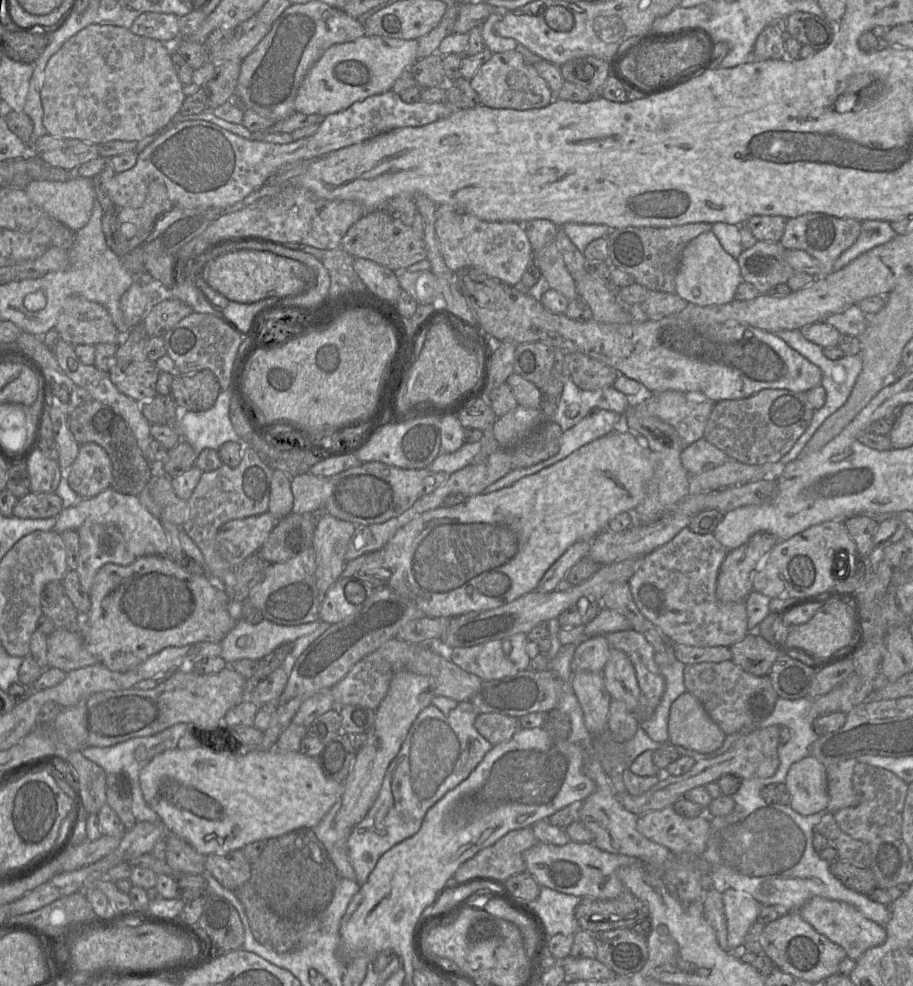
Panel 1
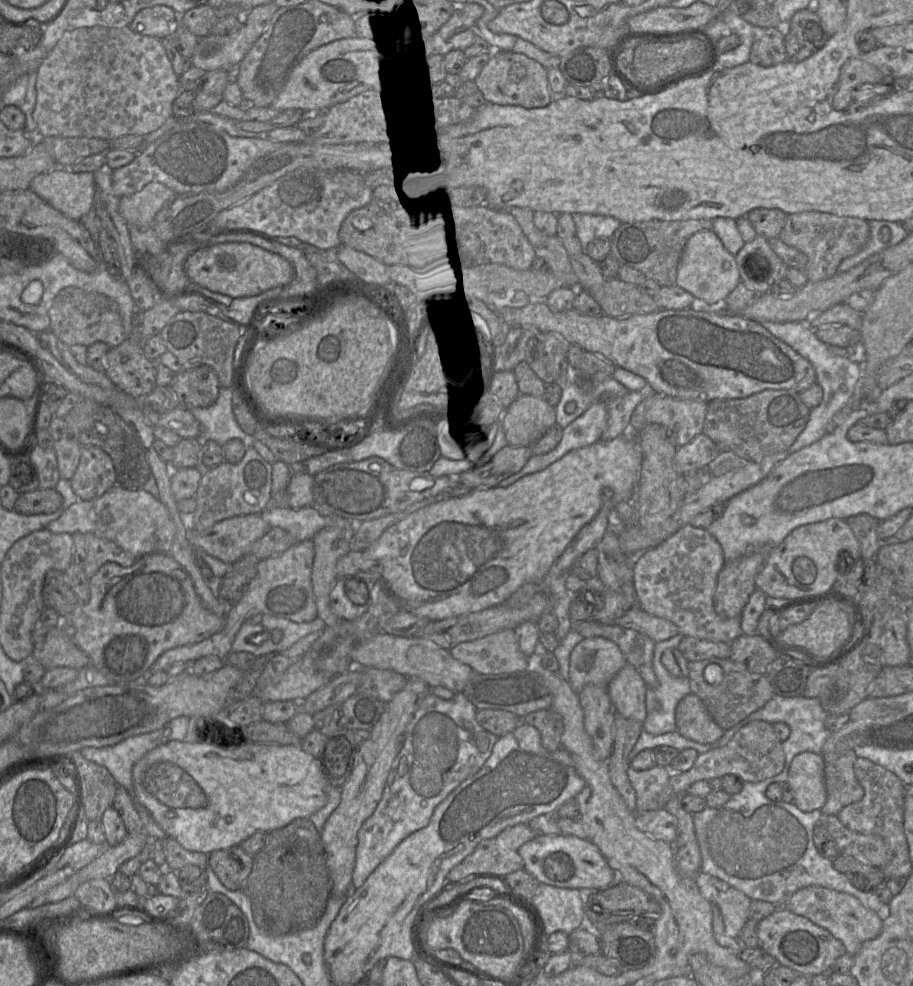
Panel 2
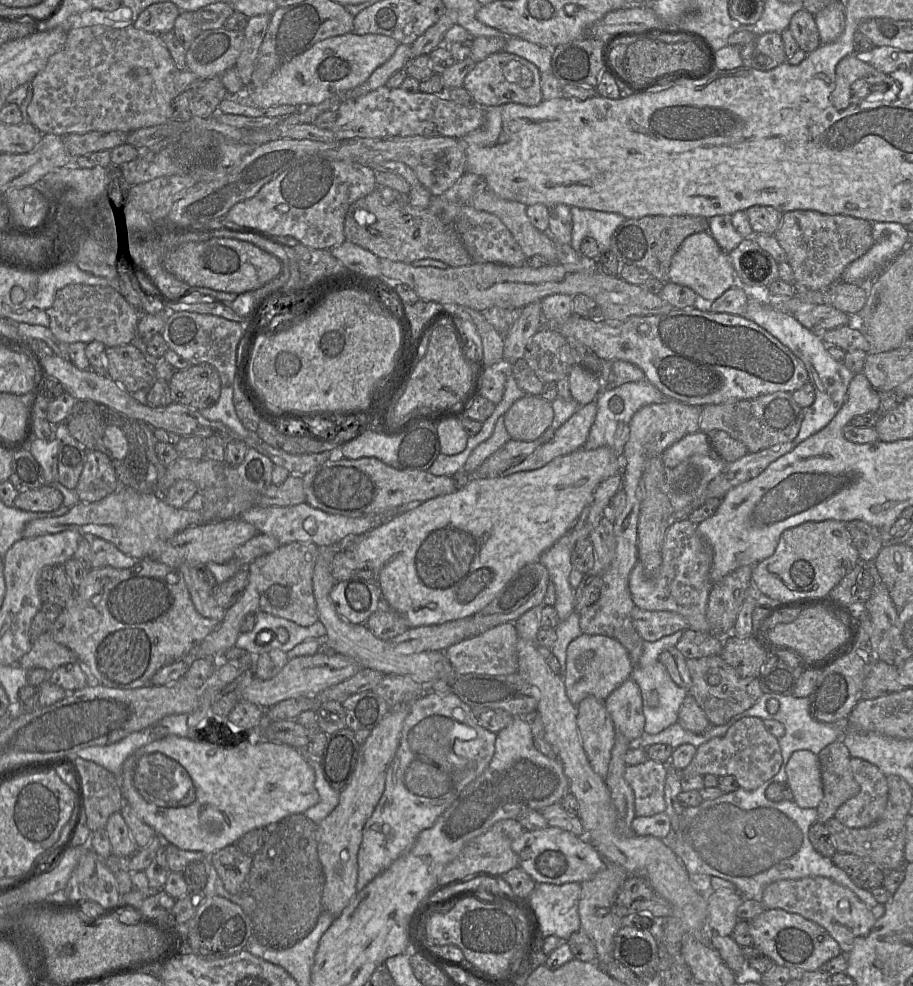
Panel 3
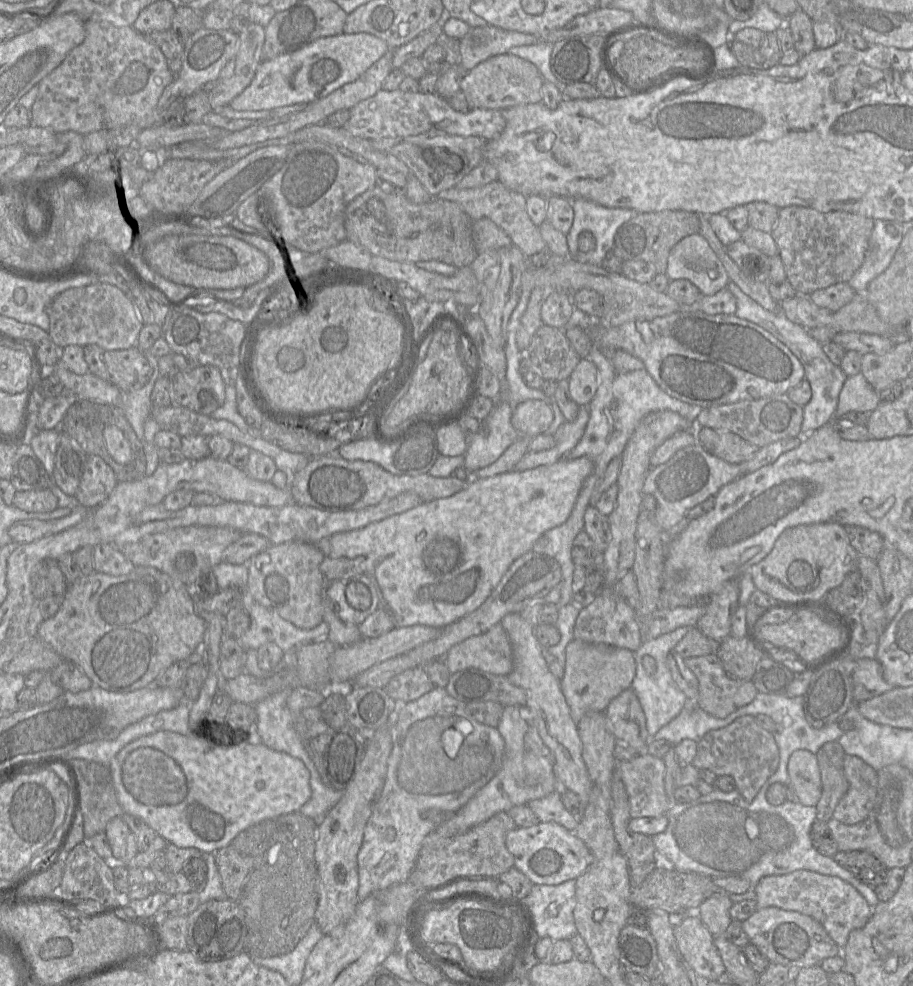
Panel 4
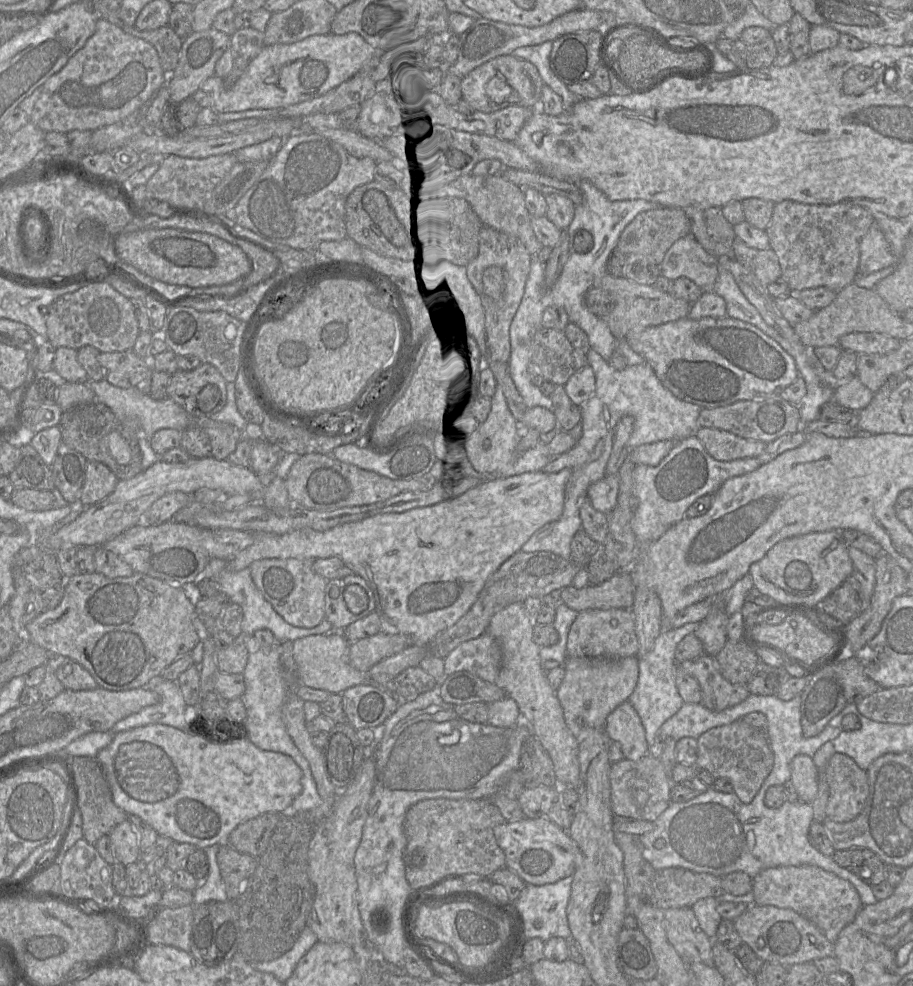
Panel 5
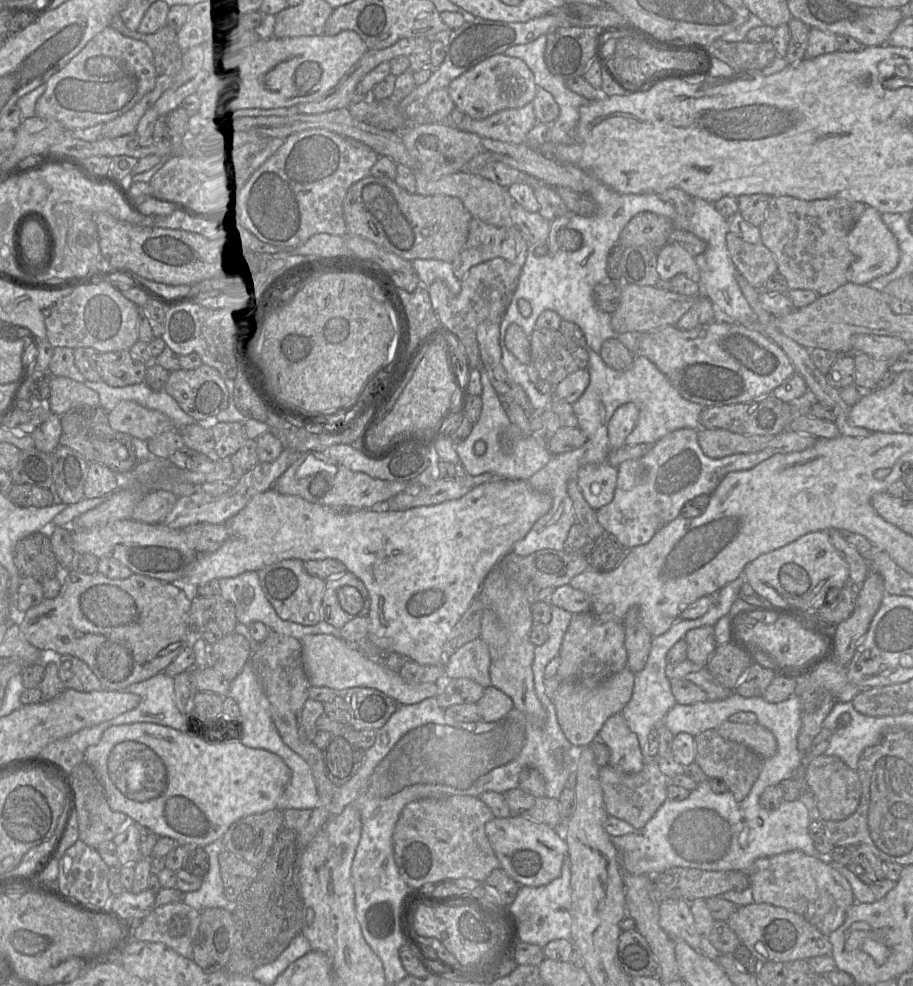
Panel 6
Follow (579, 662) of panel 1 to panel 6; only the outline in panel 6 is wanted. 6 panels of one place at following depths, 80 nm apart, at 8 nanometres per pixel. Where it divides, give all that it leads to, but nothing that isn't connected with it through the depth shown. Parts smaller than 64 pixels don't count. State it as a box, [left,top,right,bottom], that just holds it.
[552,667,635,747]

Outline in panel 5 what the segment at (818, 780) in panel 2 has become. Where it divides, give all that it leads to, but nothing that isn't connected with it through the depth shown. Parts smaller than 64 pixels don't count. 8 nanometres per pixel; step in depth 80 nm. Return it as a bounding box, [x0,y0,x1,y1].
[790,755,818,803]

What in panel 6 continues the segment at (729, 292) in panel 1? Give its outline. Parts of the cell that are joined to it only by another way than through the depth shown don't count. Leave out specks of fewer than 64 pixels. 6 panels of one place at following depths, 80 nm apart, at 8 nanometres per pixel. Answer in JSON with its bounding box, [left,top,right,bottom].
[657,244,700,283]

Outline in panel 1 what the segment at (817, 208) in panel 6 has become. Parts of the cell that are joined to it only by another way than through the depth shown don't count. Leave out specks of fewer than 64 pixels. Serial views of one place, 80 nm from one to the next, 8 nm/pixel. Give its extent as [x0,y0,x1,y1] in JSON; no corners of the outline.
[780,213,861,277]

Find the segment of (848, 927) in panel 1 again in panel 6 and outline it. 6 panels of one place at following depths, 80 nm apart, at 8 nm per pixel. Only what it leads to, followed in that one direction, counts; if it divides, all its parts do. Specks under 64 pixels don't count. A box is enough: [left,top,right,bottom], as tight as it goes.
[747,850,856,937]

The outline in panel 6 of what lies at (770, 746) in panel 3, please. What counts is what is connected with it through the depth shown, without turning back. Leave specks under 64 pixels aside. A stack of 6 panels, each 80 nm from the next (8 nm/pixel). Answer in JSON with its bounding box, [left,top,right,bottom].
[694,729,764,801]

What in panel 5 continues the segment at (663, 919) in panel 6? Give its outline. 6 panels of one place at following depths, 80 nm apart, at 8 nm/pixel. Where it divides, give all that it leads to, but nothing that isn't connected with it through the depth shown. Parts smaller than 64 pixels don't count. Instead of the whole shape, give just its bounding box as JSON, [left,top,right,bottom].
[664,907,713,966]

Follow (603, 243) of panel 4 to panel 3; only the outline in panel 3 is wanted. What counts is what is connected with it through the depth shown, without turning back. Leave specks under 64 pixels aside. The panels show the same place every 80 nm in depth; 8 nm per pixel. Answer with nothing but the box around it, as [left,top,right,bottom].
[570,207,626,254]

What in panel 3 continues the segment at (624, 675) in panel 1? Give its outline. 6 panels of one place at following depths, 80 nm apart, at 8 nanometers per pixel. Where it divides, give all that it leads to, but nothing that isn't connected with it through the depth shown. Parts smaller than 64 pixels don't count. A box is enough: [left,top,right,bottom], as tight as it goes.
[604,678,645,744]

